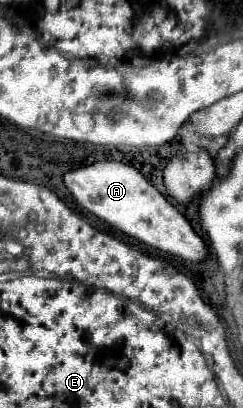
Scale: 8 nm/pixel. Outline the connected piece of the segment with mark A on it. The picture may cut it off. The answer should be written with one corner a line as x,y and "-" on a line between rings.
96,161
92,165
64,173
62,181
82,209
114,225
122,233
192,263
208,257
204,241
196,235
188,219
134,167
118,161

